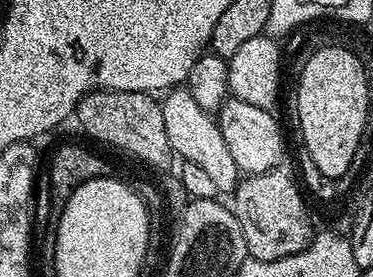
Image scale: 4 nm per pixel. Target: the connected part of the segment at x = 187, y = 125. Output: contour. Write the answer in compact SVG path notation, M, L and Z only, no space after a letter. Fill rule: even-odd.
M176 86L166 93L161 100L163 106L163 114L165 116L165 138L169 138L169 146L172 153L176 157L184 156L182 159L188 164L197 166L202 172L207 173L207 177L218 186L220 193L234 193L235 188L241 179L241 173L237 162L233 162L233 157L229 151L228 144L219 129L219 121L214 115L205 110L201 110L201 106L197 106L197 102L193 102L193 94L189 94L186 87Z

